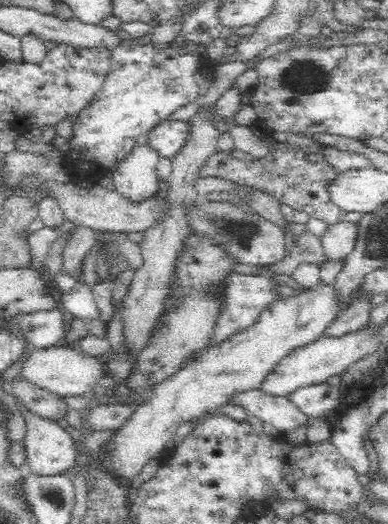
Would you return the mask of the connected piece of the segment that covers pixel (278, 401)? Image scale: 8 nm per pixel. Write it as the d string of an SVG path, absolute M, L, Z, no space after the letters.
M260 389L235 394L231 403L242 406L247 414L269 422L279 431L293 432L299 428L308 428L312 416L299 409L289 397L277 397L263 394Z

